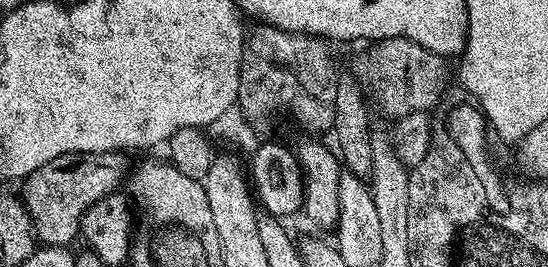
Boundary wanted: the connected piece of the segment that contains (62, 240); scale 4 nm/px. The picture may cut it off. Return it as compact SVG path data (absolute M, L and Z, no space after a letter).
M112 152L109 154L62 154L57 156L57 160L49 160L37 172L33 172L22 183L23 191L21 197L23 206L29 212L31 223L35 225L36 239L44 246L65 246L70 247L71 241L77 238L80 233L79 219L83 213L97 200L105 196L116 193L124 185L125 179L129 174L127 166L128 155L123 152Z

